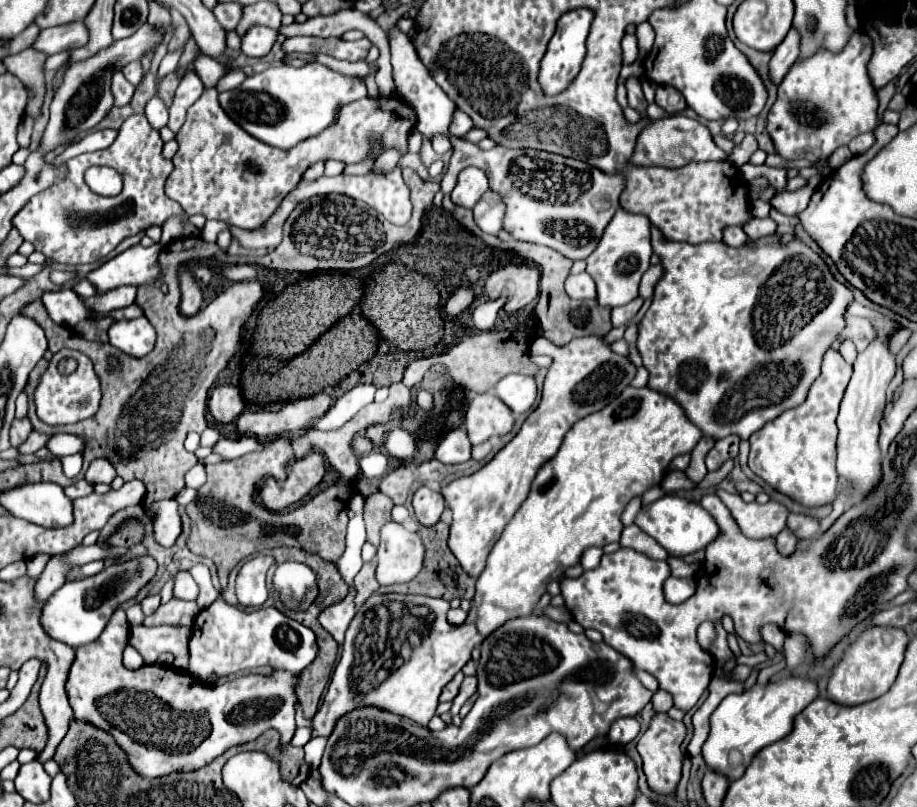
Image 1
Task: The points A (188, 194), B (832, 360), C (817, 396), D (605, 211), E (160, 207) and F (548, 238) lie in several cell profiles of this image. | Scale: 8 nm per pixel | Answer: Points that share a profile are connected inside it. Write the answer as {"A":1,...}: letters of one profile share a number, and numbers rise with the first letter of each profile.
{"A":1,"B":2,"C":2,"D":3,"E":4,"F":3}

